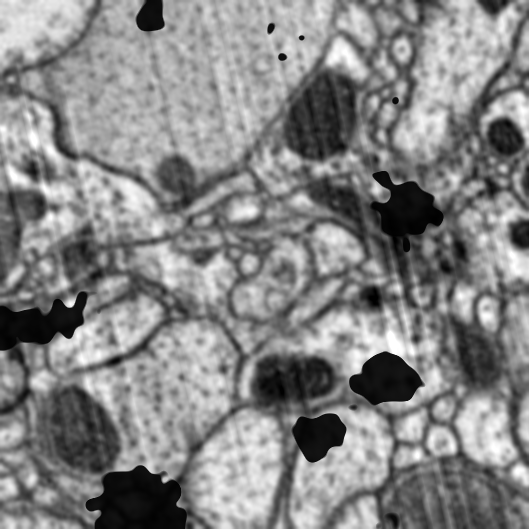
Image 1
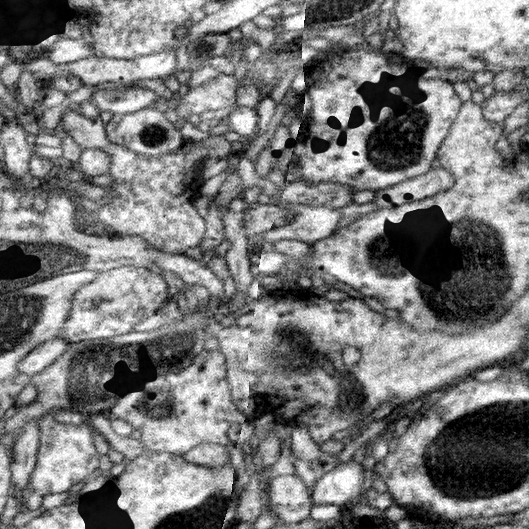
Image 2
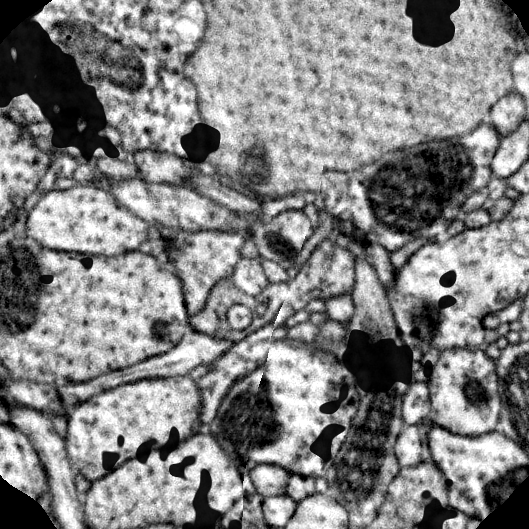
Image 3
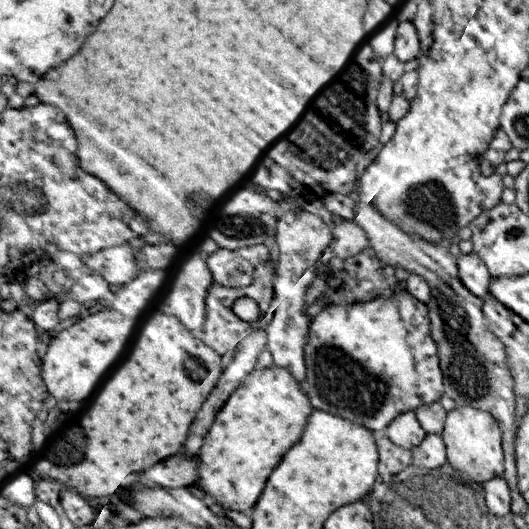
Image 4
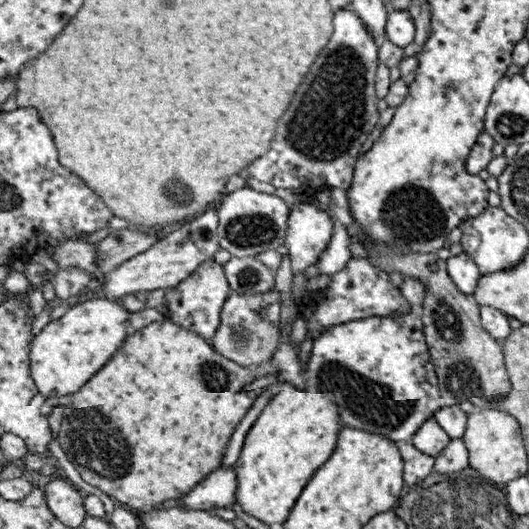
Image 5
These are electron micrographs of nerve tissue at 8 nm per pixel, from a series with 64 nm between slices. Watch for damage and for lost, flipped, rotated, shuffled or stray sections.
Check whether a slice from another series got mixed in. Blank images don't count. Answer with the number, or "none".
2

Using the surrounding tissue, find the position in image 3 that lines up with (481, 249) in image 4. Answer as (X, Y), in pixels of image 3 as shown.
(439, 384)

